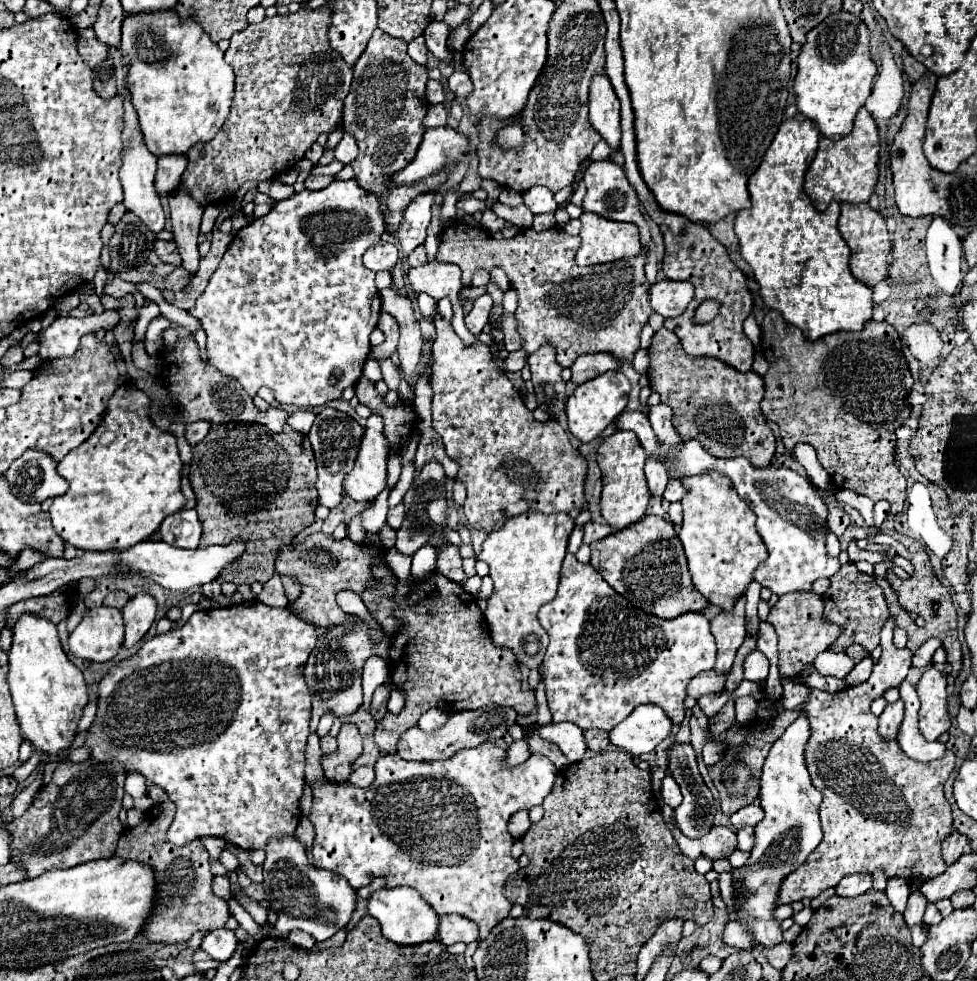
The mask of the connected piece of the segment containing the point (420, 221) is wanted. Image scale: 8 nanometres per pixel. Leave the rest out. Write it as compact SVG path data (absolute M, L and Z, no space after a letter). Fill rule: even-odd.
M433 191L421 193L421 197L415 197L403 211L403 221L399 223L399 229L395 231L395 239L401 247L403 257L407 257L417 245L425 241L425 231L431 221L433 199L435 199Z

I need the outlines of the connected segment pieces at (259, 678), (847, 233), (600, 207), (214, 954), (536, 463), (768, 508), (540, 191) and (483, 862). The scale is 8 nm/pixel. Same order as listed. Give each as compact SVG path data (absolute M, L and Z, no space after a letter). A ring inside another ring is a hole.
M243 601L233 607L195 611L181 629L171 629L165 635L151 637L149 641L143 643L143 647L135 655L115 663L107 671L107 675L97 683L99 687L97 715L91 727L87 729L87 735L85 735L87 739L83 747L89 749L91 753L89 757L93 761L107 763L115 759L127 769L127 773L139 773L147 779L147 783L159 785L161 789L165 789L169 799L177 805L177 817L179 817L179 819L173 819L171 829L167 831L167 841L171 841L173 845L189 845L199 837L213 835L247 851L265 849L271 837L293 835L297 829L297 815L301 817L299 797L303 795L303 785L305 785L305 745L309 737L311 695L303 681L303 675L297 675L295 669L307 661L315 643L317 643L315 627L295 617L293 613L289 613L289 609L267 607L259 601Z
M841 203L839 231L851 249L851 273L855 279L873 287L887 277L887 255L891 249L889 231L885 227L885 217L879 211L873 211L867 203Z
M603 159L603 161L593 161L587 169L585 169L585 175L583 175L583 181L587 185L587 195L585 195L585 201L583 201L583 209L585 211L591 211L591 213L597 213L605 219L613 219L613 221L629 221L629 223L635 223L641 231L641 243L643 247L649 249L649 257L647 257L647 263L645 263L645 277L647 277L647 283L649 287L653 287L655 283L655 277L657 277L657 261L655 261L655 251L653 251L653 243L651 243L651 235L649 235L649 227L647 227L647 221L639 209L639 199L637 199L637 193L635 189L631 187L631 183L627 181L625 177L625 169L617 163L613 163L611 159Z
M213 929L211 933L205 933L205 937L201 941L201 949L219 963L227 961L233 955L233 951L237 949L235 933L229 929Z
M435 313L437 339L433 343L433 427L441 435L447 457L459 463L459 473L455 481L465 485L467 499L463 505L465 517L473 529L493 533L501 529L501 525L521 515L523 511L539 511L545 515L585 509L583 483L587 473L585 457L569 443L567 433L561 425L545 421L539 423L533 419L533 413L523 405L519 393L513 383L499 373L491 363L491 351L483 343L465 345L453 331L451 325L441 321L439 313Z
M639 411L621 413L617 417L617 427L633 431L641 441L641 447L645 449L647 457L655 457L661 465L665 465L671 479L679 479L685 475L707 475L711 471L723 473L731 479L737 495L757 515L755 527L769 551L767 561L763 561L755 571L755 581L759 581L763 587L769 587L777 595L785 595L801 589L811 591L815 579L833 577L839 571L841 563L829 557L825 551L827 507L823 503L823 497L815 493L809 479L801 477L799 473L787 467L769 465L765 469L755 469L743 457L733 457L733 459L711 457L695 439L683 441L681 447L665 449L665 445L661 445L661 441L655 437L649 419ZM777 577L787 577L787 579L777 579Z
M533 187L527 193L523 193L523 203L535 213L555 213L559 209L557 201L553 199L553 193L547 187Z
M483 743L475 749L461 749L459 753L455 753L453 757L449 759L443 759L443 761L431 761L431 763L419 763L419 761L405 761L405 759L399 759L397 755L383 755L377 763L375 763L375 781L373 785L369 787L353 787L349 783L331 783L331 781L323 781L323 783L317 783L313 787L313 809L311 809L311 823L315 827L315 841L313 841L313 857L315 857L315 867L321 867L321 869L327 869L327 871L333 871L333 873L339 873L341 877L345 877L349 881L349 885L353 889L359 889L363 885L369 885L373 877L387 877L389 879L389 885L391 887L397 887L397 885L411 885L413 889L417 889L423 899L441 915L441 913L459 913L459 915L465 915L469 917L471 921L475 921L479 925L479 937L487 937L487 933L501 921L509 915L509 901L507 897L503 895L503 889L505 889L505 881L509 879L511 873L515 873L519 869L517 865L517 859L511 855L511 845L513 845L513 837L509 835L507 831L507 821L509 817L519 811L519 809L531 809L533 805L539 805L543 803L543 799L549 795L551 787L553 787L553 781L555 781L555 773L557 773L557 767L551 763L551 759L547 759L545 755L531 755L523 765L517 765L517 767L505 767L501 763L505 751L493 743Z

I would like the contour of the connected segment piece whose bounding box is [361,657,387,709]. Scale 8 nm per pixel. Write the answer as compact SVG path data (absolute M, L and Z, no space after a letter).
M369 657L367 659L367 665L363 667L363 673L361 673L361 679L363 679L363 705L365 709L369 709L369 703L371 703L371 693L381 685L385 683L385 661L381 657Z

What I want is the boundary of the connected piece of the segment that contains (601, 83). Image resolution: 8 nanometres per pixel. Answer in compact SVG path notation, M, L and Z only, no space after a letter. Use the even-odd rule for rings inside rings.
M597 73L591 77L589 89L589 121L601 133L601 137L611 145L611 149L619 149L621 127L619 127L619 99L609 83L607 73Z

